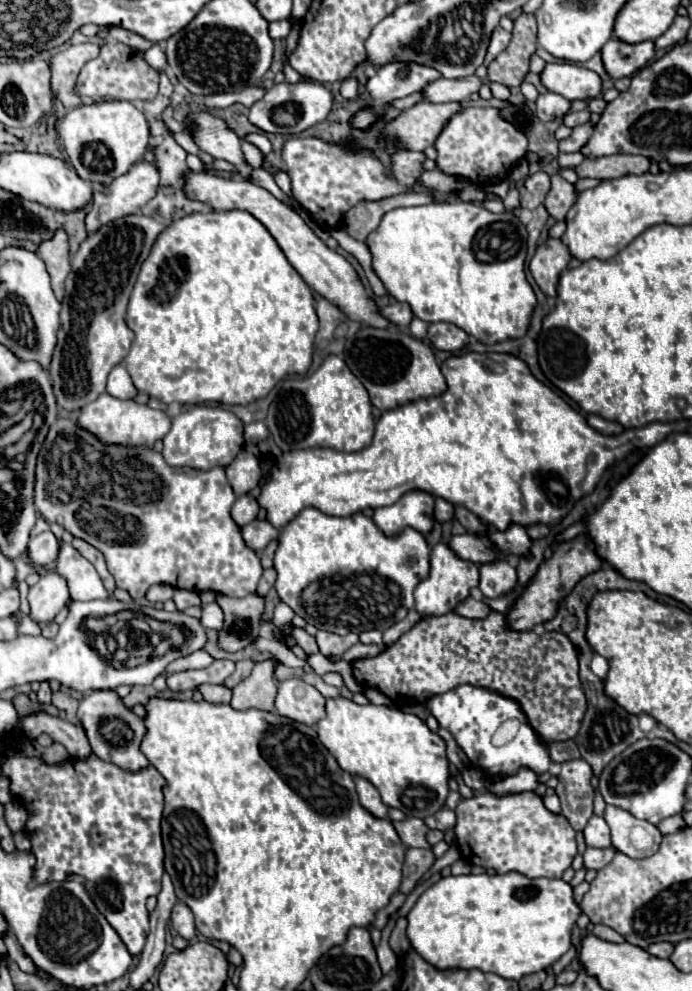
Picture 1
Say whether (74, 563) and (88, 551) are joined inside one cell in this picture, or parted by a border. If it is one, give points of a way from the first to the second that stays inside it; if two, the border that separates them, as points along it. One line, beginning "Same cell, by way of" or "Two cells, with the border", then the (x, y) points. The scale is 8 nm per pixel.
Two cells, with the border (71, 543), (87, 561), (93, 564), (105, 589), (109, 591)

